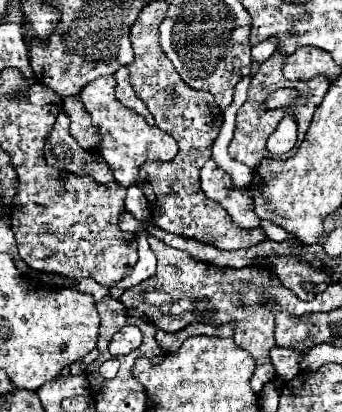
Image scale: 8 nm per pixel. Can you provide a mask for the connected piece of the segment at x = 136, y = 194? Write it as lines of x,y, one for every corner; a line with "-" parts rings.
136,185
128,187
126,209
128,209
138,221
146,221
146,219
150,219
150,205
148,205
144,193
142,193

